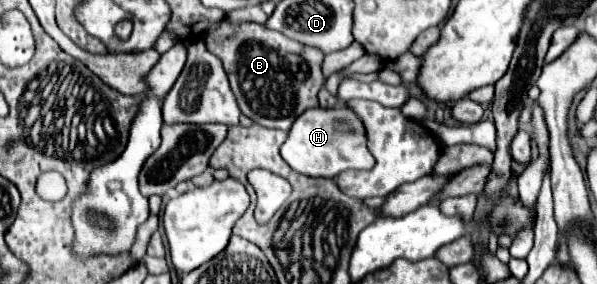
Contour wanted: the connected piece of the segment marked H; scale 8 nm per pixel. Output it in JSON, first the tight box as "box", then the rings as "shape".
{"box":[281,104,375,178],"shape":[[[337,104],[337,108],[311,108],[309,112],[303,112],[289,130],[289,138],[281,146],[281,156],[295,172],[325,178],[335,178],[351,168],[369,170],[375,166],[375,158],[367,148],[365,126],[347,104]]]}

